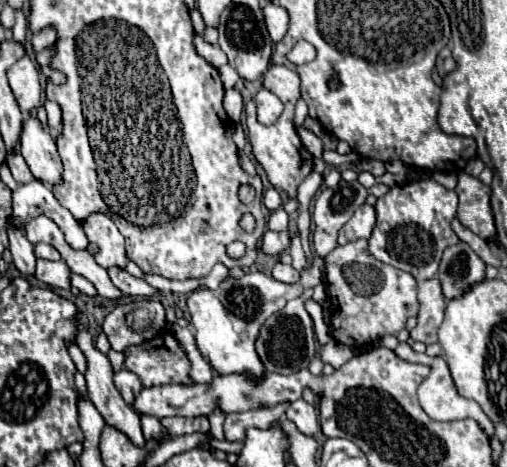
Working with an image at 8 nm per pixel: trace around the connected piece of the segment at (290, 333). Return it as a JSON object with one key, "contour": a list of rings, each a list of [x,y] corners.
{"contour":[[[306,290],[302,296],[290,300],[282,310],[274,312],[264,326],[258,332],[256,338],[256,354],[262,360],[264,368],[270,372],[284,372],[284,374],[294,374],[298,370],[308,368],[312,358],[316,358],[314,346],[316,346],[316,336],[314,336],[314,324],[310,314],[304,308],[304,302],[312,296],[312,290]]]}

